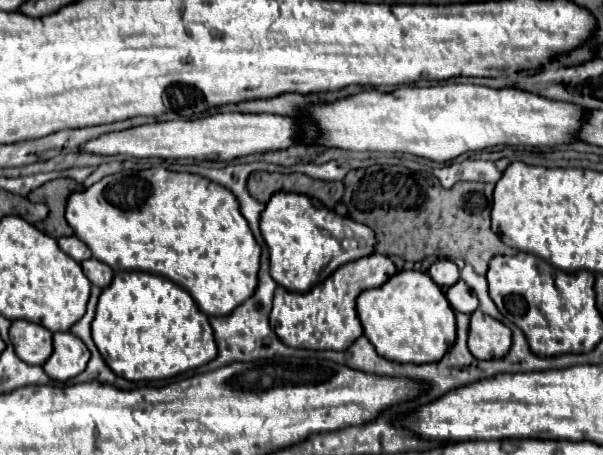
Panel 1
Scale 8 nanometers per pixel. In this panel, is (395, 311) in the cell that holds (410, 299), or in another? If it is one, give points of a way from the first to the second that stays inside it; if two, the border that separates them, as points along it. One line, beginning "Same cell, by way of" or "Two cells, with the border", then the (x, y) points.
Same cell, by way of (394, 308)

